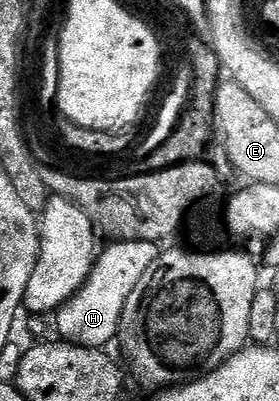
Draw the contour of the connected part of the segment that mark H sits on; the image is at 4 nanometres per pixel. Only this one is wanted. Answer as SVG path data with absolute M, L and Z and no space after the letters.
M147 240L115 241L104 252L102 250L86 283L56 312L58 336L85 348L106 348L107 343L118 336L125 303L145 272L156 262L160 252L158 242Z

